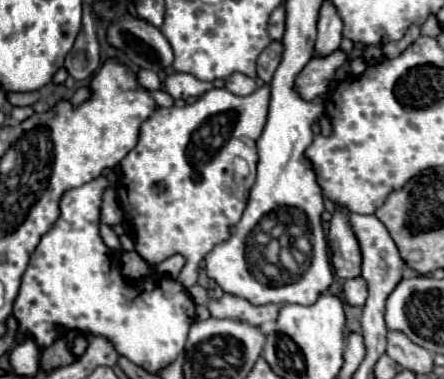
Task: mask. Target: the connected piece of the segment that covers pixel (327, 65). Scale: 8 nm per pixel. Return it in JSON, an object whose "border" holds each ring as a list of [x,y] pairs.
{"border":[[[340,48],[328,56],[314,56],[296,78],[296,88],[300,96],[304,100],[314,100],[316,96],[322,96],[328,90],[328,84],[334,72],[340,66],[344,66],[346,60],[348,60],[348,54]]]}

